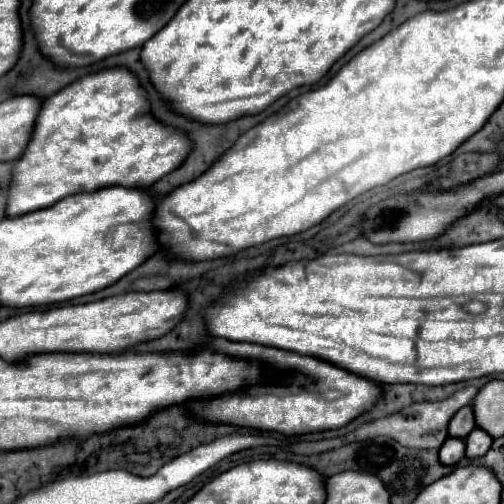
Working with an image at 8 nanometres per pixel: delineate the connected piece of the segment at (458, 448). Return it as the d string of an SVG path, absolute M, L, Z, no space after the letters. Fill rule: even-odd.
M448 437L444 441L444 447L440 447L440 453L438 453L440 463L444 463L444 465L456 465L462 457L464 457L464 443L462 443L462 439Z

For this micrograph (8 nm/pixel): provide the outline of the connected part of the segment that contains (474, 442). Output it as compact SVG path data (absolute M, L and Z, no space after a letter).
M474 429L464 441L466 441L466 457L470 457L470 459L486 455L486 451L492 445L492 437L482 429Z

